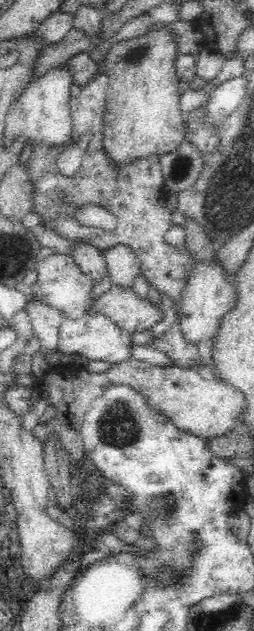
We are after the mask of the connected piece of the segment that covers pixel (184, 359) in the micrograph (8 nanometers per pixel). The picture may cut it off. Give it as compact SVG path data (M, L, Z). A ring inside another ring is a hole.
M101 73L92 79L87 85L81 88L79 96L71 99L70 113L73 119L72 140L78 141L80 136L89 135L87 148L83 152L81 164L77 168L77 172L73 176L65 176L57 166L57 157L61 154L63 148L49 147L47 145L37 145L33 148L27 165L27 175L29 181L33 185L33 198L31 212L37 213L41 217L40 225L55 231L61 237L73 242L83 241L91 243L100 250L111 248L115 244L126 244L137 255L140 262L140 274L143 276L150 286L153 286L161 296L167 296L175 305L175 321L170 326L170 329L159 335L158 338L147 342L149 347L157 349L163 354L171 358L171 366L178 366L185 370L197 370L201 363L201 355L197 351L195 343L185 340L180 325L180 300L182 299L183 289L186 287L188 276L194 267L193 257L185 246L172 247L165 241L165 233L173 226L177 218L175 218L168 210L166 201L169 193L163 186L163 175L159 166L159 157L143 157L132 165L125 165L122 169L116 169L115 165L111 166L107 159L106 152L103 151L103 112L105 112L105 100L107 100L108 80ZM85 205L101 206L111 212L117 218L117 226L113 230L103 230L93 226L81 225L75 219L75 211Z

